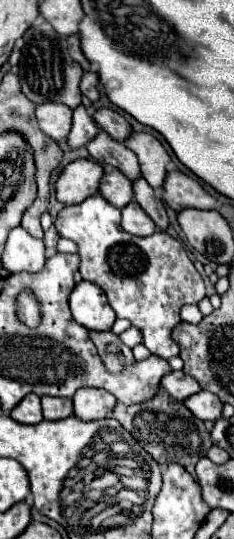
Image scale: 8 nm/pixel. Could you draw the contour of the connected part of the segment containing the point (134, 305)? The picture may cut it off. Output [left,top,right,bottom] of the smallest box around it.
[55,195,205,359]

